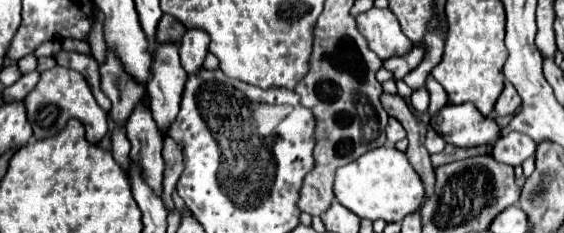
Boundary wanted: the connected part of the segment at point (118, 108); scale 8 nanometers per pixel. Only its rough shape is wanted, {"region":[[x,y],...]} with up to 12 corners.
{"region":[[113,49],[99,67],[101,91],[111,99],[109,111],[125,125],[145,93]]}

